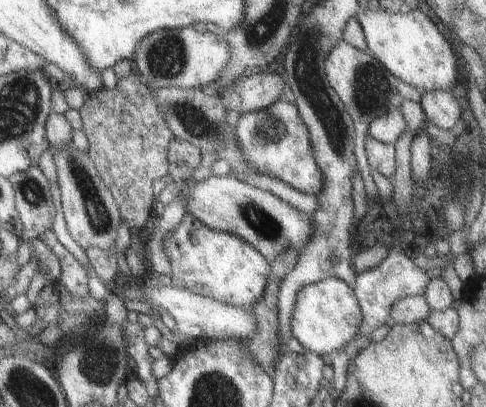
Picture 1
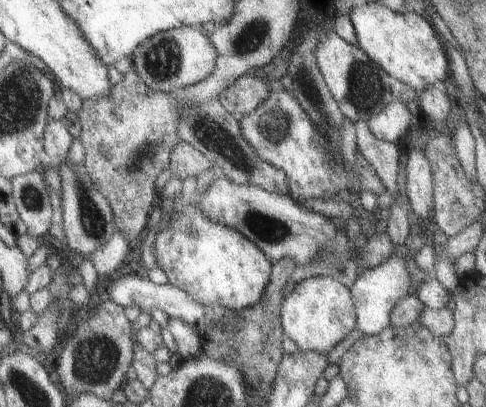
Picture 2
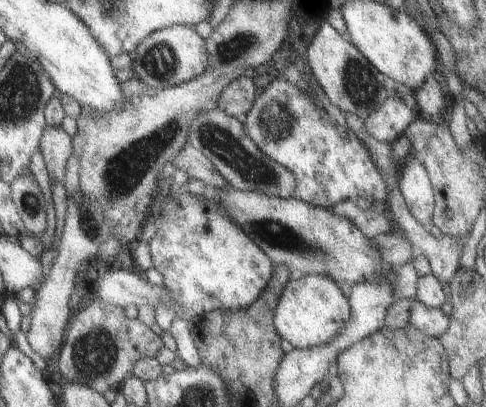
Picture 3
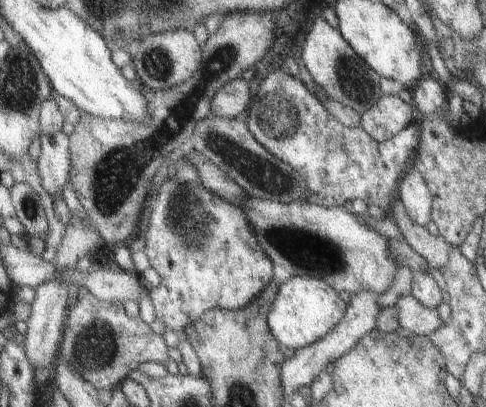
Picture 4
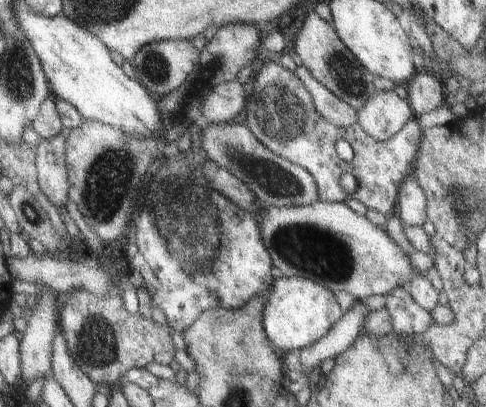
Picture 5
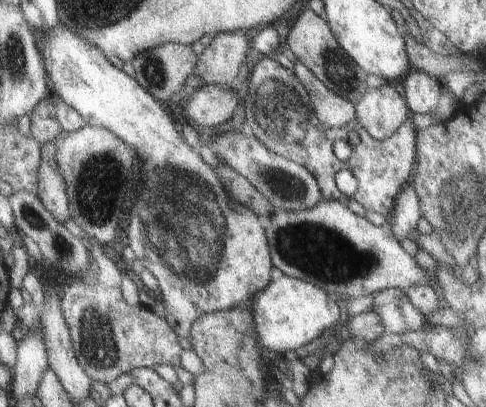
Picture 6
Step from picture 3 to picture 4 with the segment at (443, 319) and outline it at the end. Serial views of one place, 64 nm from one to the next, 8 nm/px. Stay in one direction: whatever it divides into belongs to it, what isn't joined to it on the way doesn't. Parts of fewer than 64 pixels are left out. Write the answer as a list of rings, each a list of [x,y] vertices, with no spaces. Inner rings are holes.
[[[411,294],[401,296],[395,304],[397,318],[399,318],[399,332],[409,332],[417,336],[429,336],[443,326],[437,316],[437,310],[421,306]]]

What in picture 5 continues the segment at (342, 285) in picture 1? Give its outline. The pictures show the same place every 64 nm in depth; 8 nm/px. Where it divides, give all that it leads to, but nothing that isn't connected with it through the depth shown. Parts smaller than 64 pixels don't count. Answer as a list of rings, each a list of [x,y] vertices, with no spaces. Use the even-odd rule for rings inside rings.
[[[281,278],[267,290],[267,304],[263,306],[263,330],[273,348],[285,352],[303,350],[325,336],[339,320],[343,312],[335,302],[335,296],[313,280],[307,278]]]

